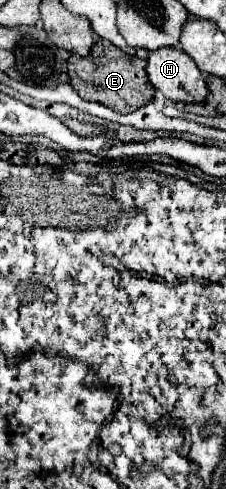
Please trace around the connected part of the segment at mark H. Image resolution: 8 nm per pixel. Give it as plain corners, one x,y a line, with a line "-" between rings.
177,47
151,51
147,57
147,75
153,87
171,101
203,103
207,97
205,75
195,67
193,59

